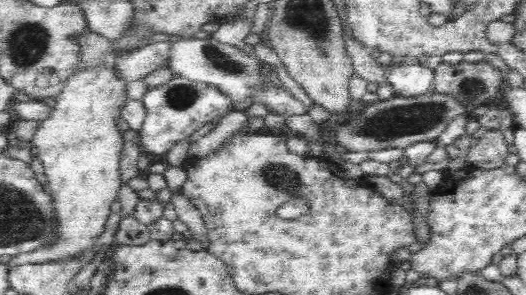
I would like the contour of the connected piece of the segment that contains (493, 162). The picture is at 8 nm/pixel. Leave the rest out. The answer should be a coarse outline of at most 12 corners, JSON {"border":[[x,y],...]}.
{"border":[[488,130],[466,150],[467,166],[505,166],[508,143]]}

